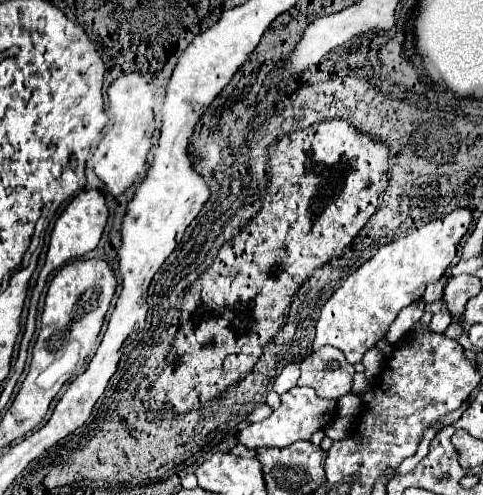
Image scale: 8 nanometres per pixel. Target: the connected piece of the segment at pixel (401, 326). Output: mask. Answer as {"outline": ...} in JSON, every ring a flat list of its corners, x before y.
{"outline":[[420,299,414,305,408,305,406,309,402,309,402,313,396,317,396,321,386,333,386,339,390,345,394,345,402,333,408,333,416,321,420,321,420,317,424,315,424,307,426,307,426,301]]}

